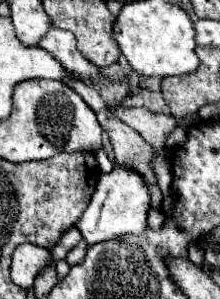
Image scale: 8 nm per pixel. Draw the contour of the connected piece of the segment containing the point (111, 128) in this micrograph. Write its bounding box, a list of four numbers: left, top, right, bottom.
[65,80,157,186]

